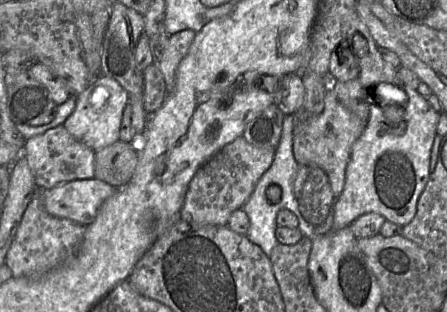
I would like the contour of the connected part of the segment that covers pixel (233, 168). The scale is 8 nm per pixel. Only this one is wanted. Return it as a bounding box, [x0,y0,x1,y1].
[181,137,276,226]

